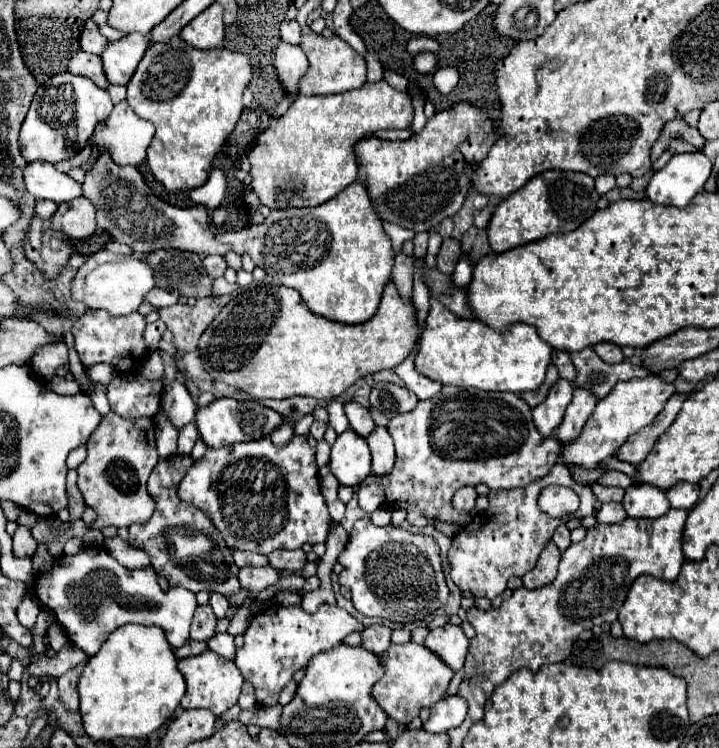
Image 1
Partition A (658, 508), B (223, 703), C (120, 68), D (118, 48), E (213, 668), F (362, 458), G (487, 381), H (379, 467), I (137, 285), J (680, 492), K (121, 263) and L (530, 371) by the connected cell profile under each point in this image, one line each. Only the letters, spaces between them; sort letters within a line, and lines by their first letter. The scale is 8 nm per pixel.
A
B E
C D
F
G L
H
I K
J

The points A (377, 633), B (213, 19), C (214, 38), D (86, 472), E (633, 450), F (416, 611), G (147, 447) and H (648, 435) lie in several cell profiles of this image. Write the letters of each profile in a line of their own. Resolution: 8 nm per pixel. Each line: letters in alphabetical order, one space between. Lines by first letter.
A
B C
D G
E H
F

